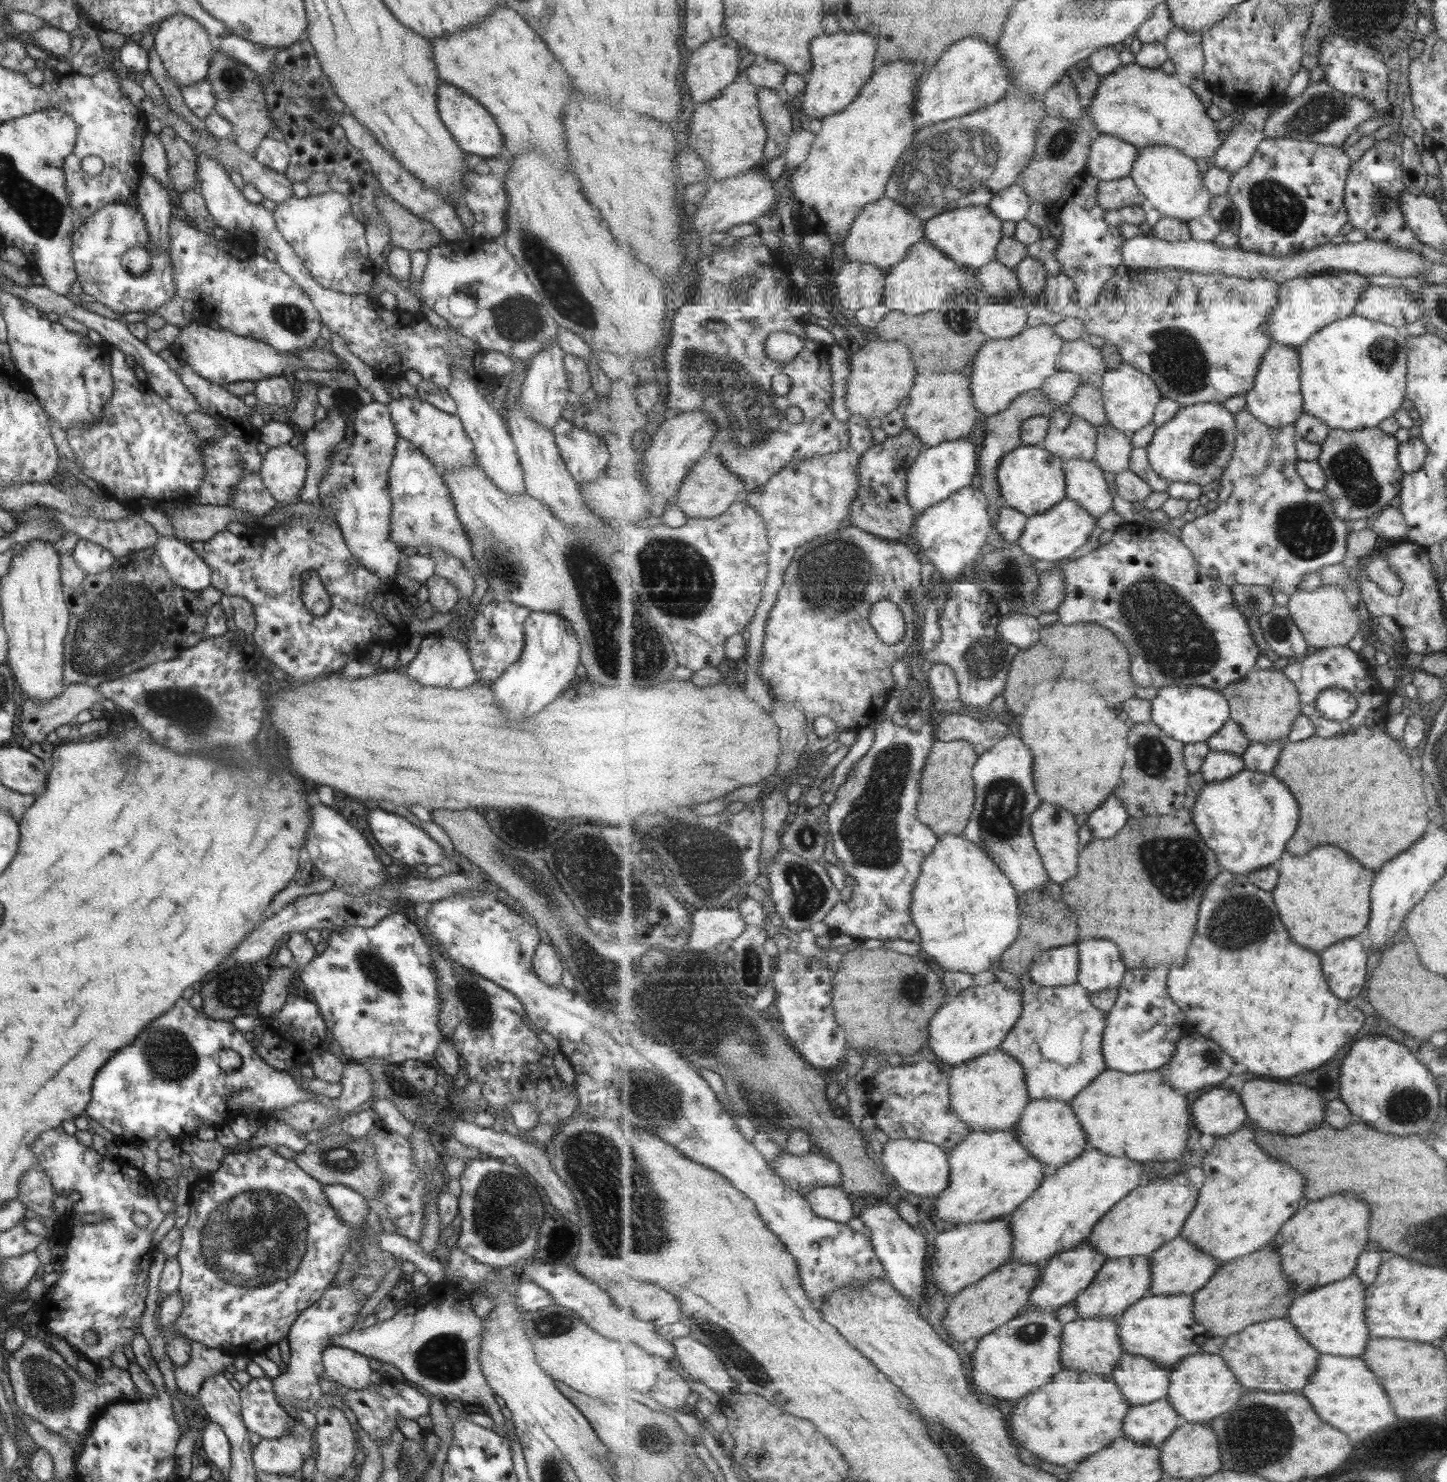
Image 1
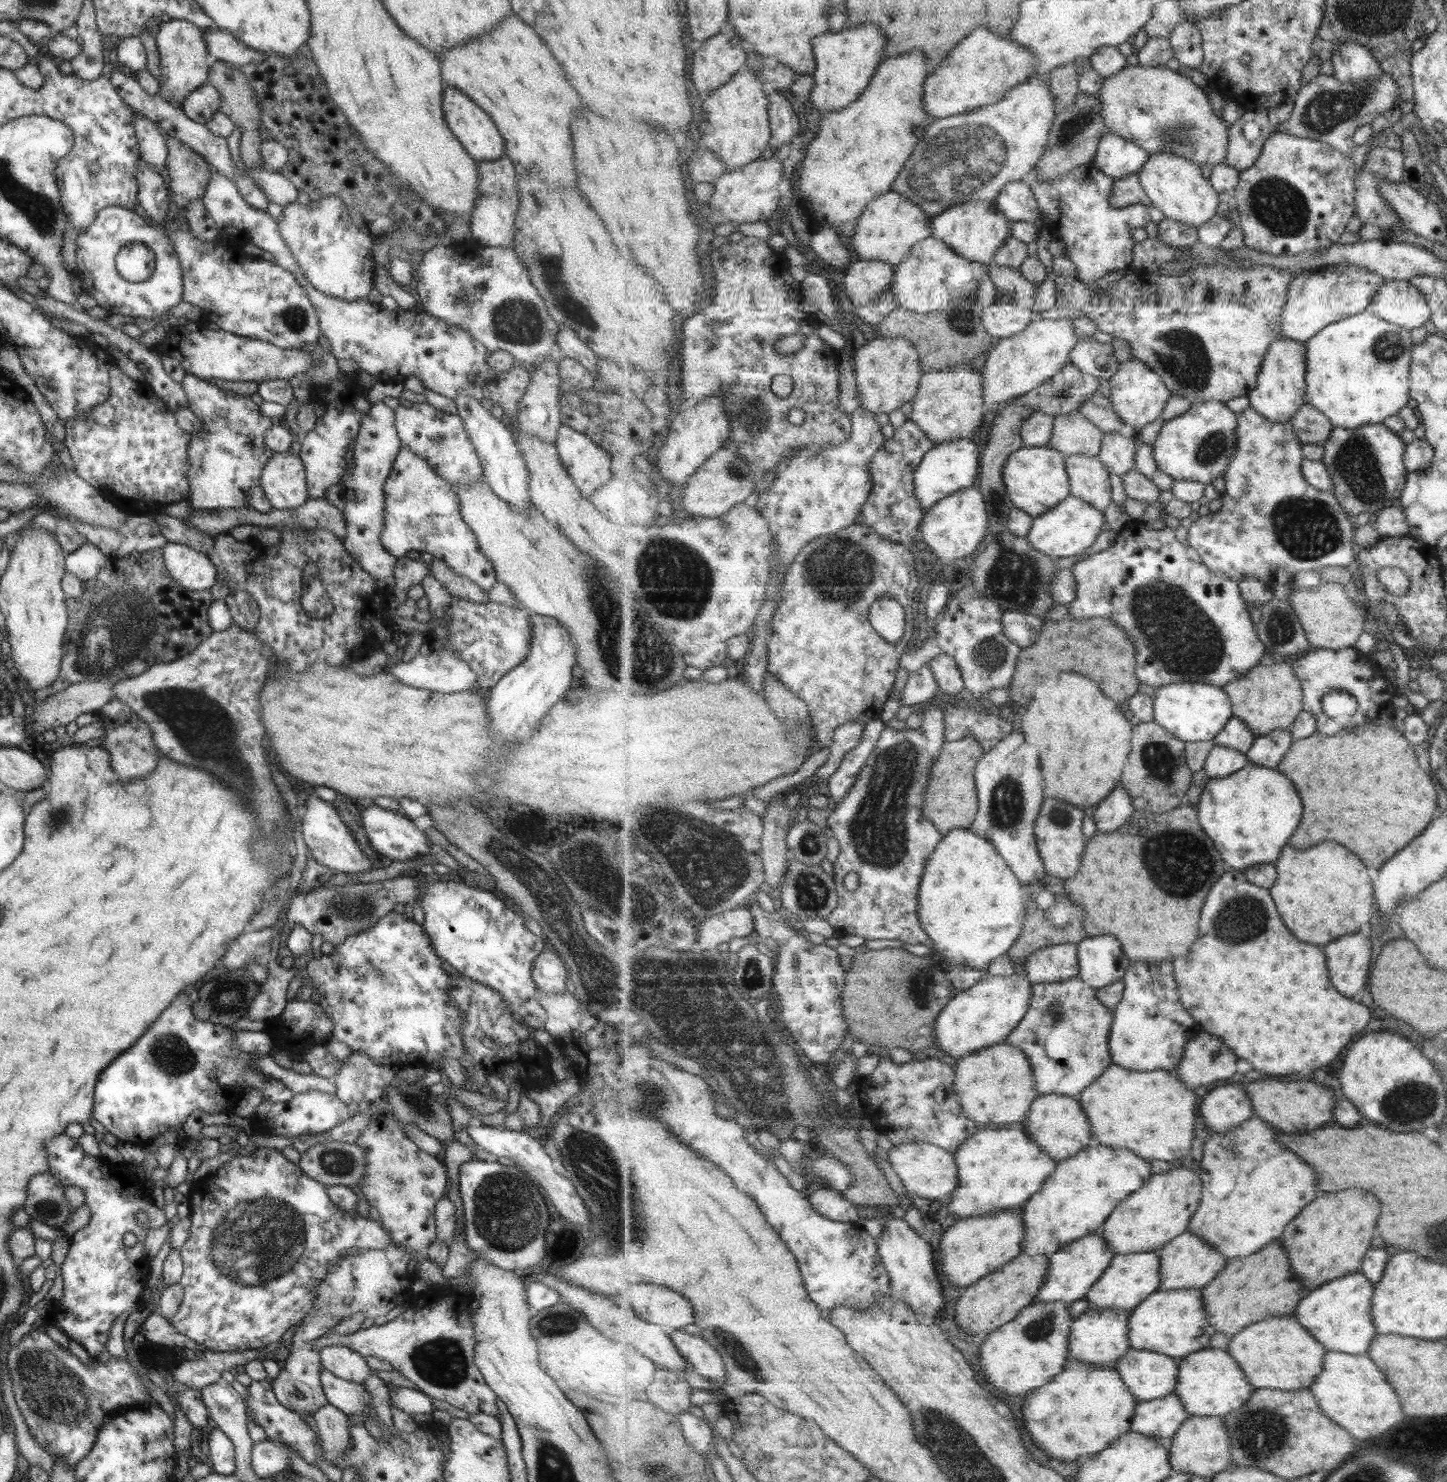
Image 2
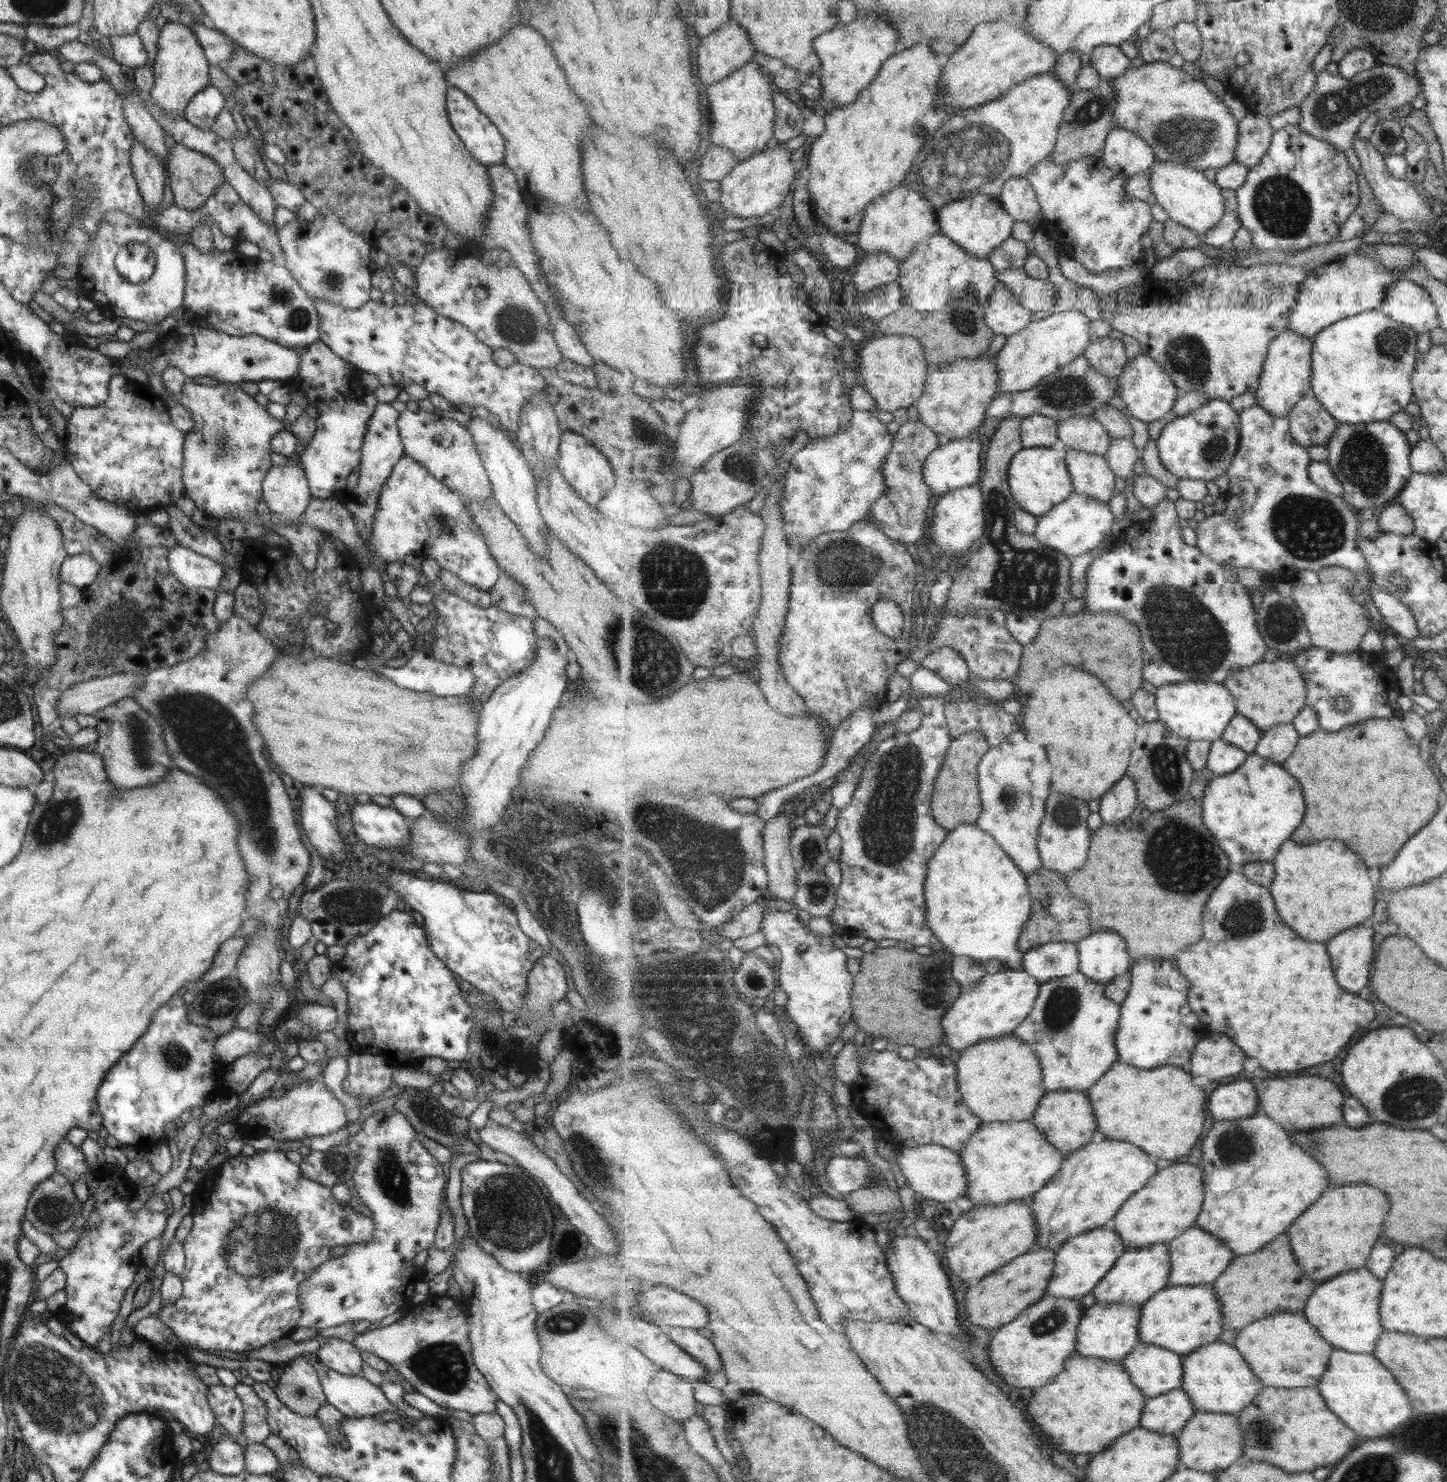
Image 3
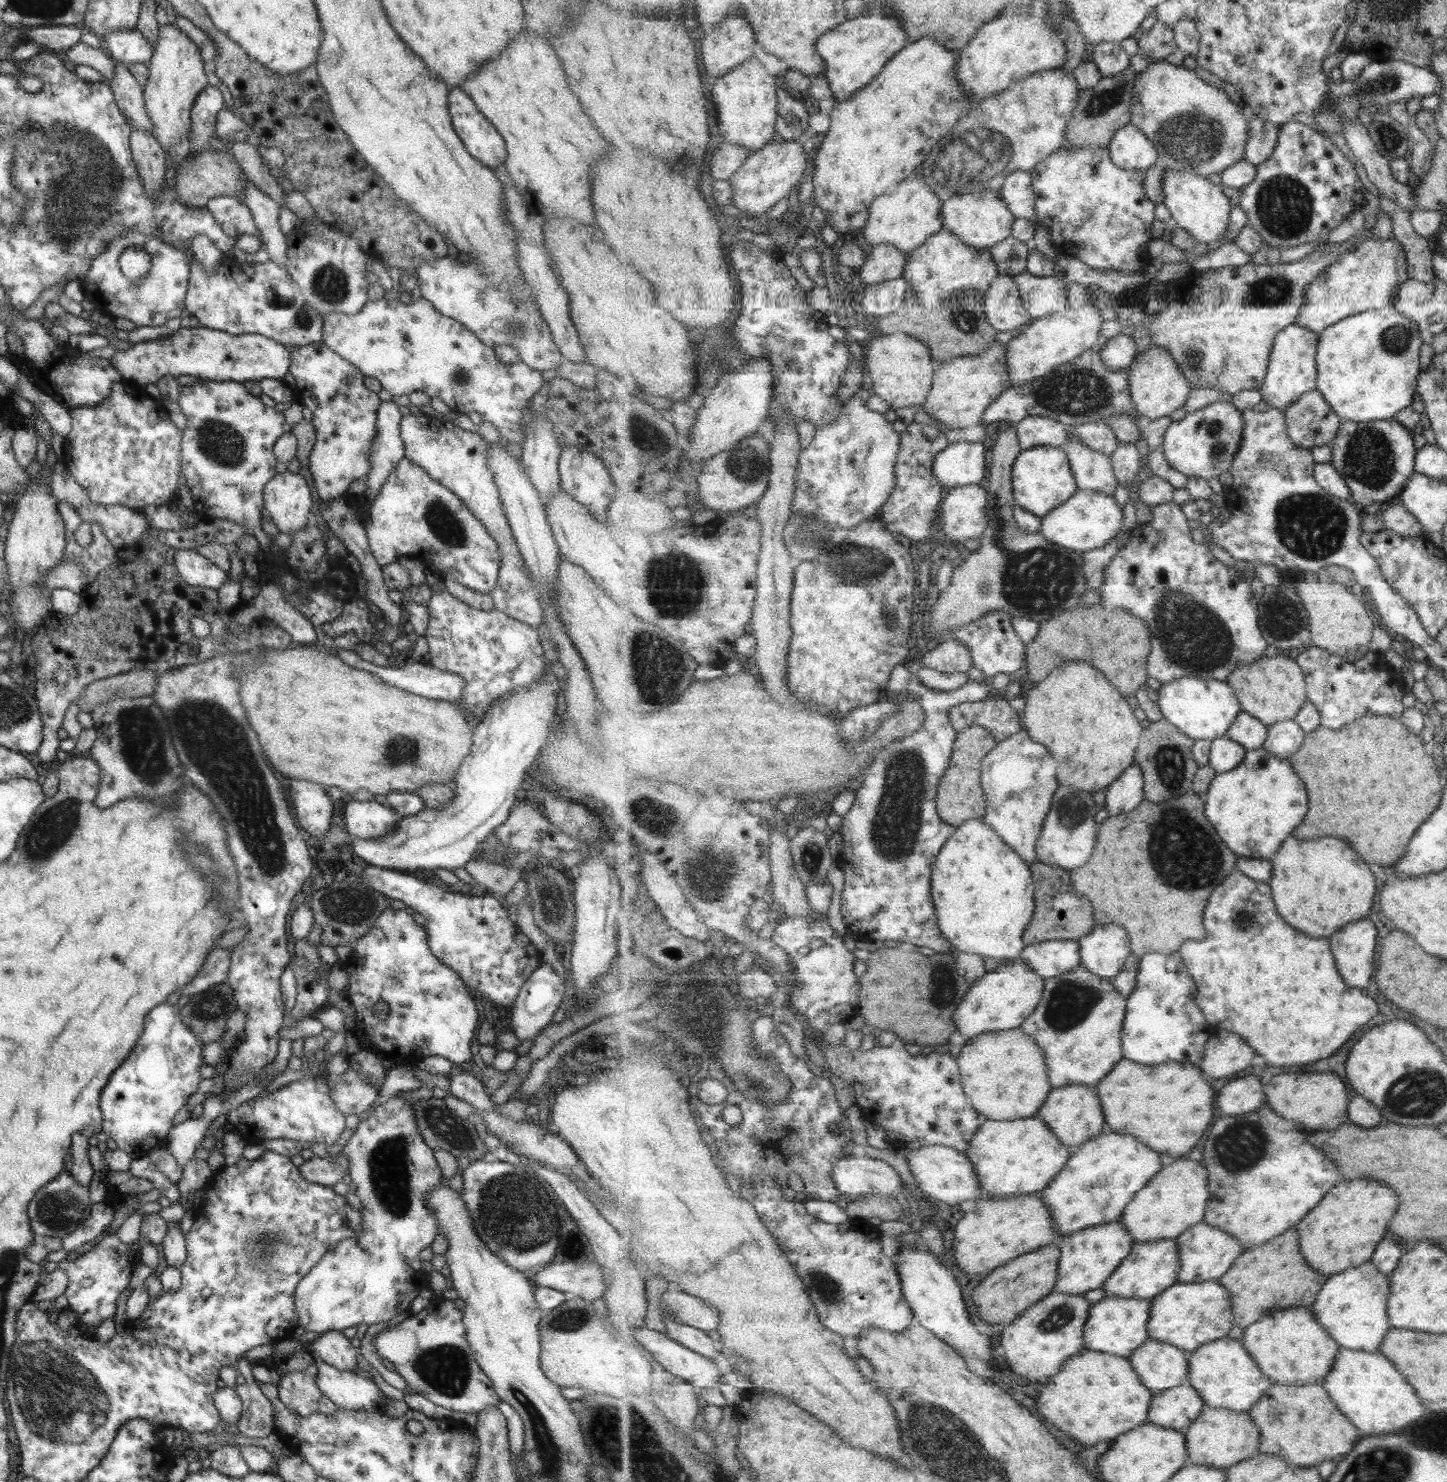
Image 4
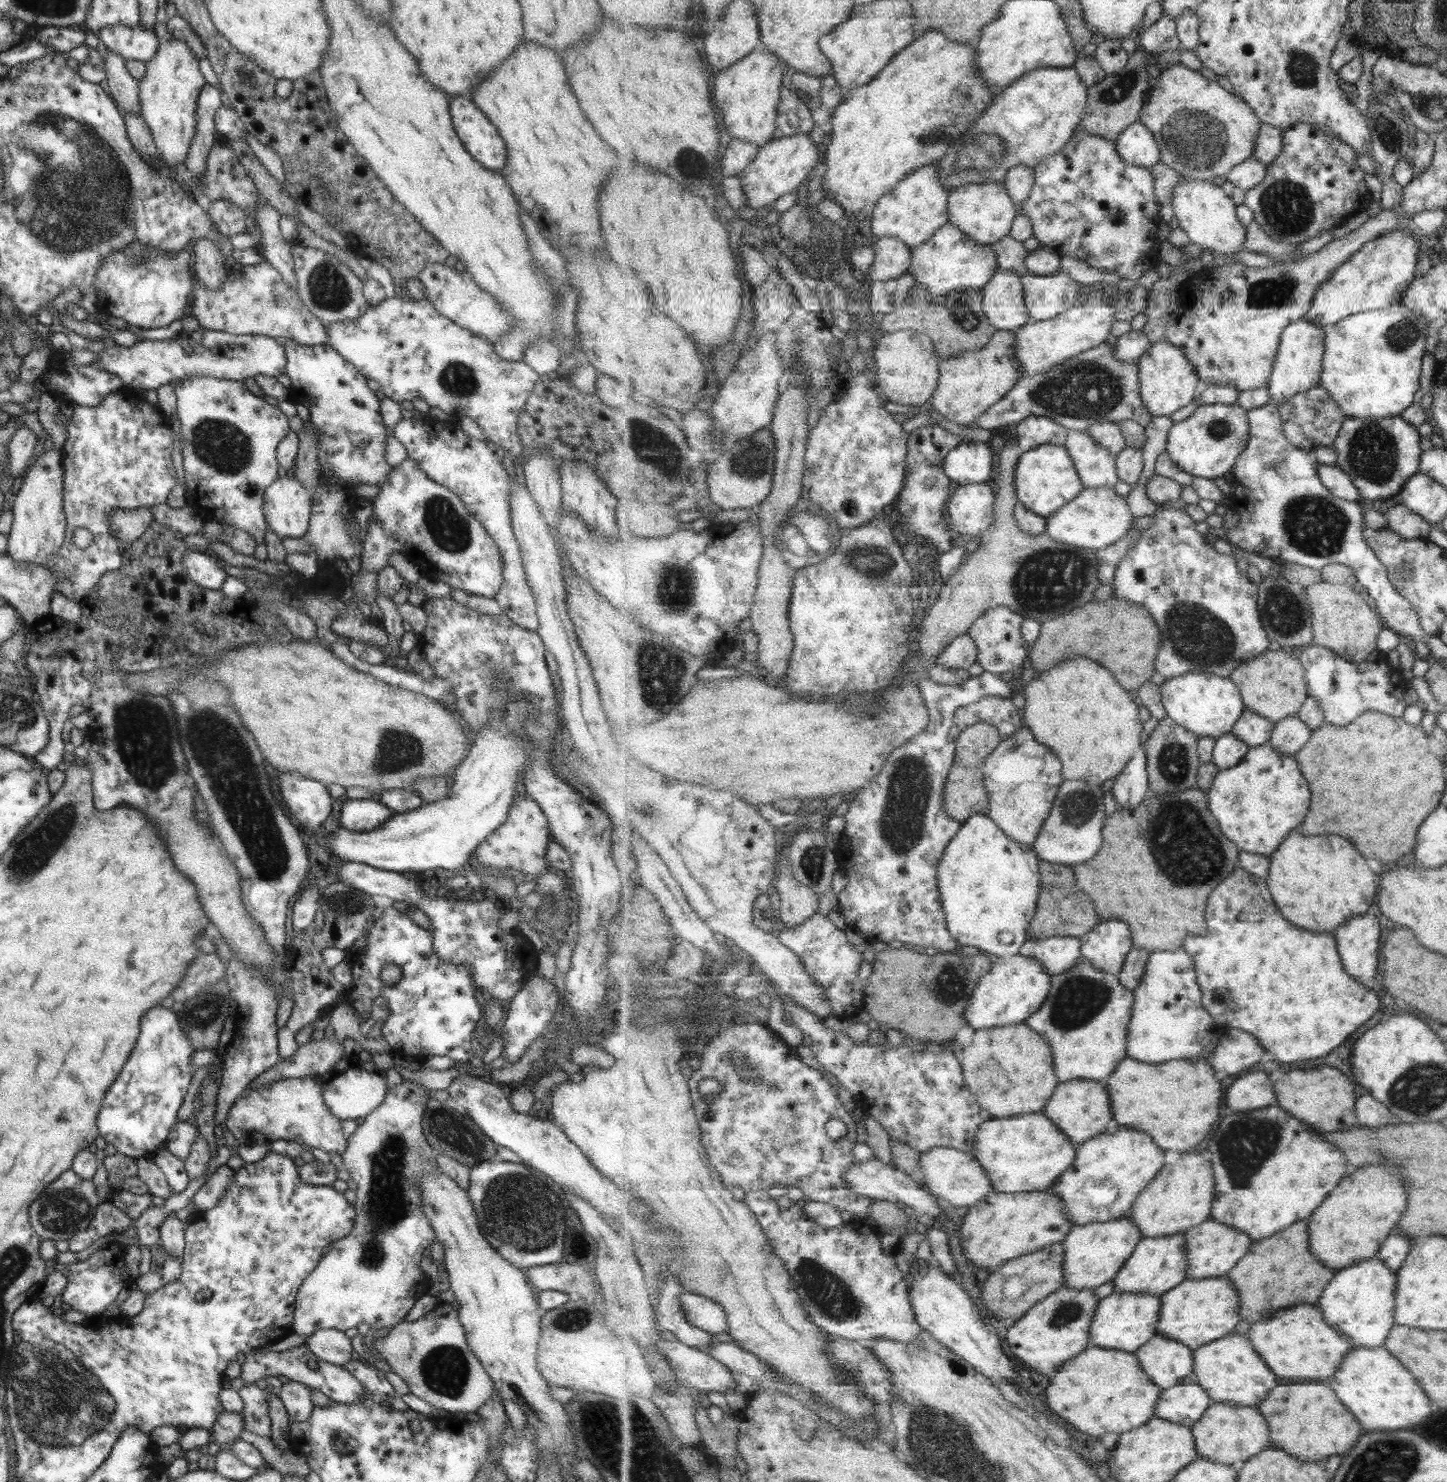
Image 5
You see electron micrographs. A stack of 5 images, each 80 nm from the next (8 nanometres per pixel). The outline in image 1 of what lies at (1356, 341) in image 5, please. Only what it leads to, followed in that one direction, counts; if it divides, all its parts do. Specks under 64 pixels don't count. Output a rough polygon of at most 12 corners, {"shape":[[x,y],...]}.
{"shape":[[1356,314],[1300,348],[1304,412],[1378,427],[1407,396],[1407,333]]}

